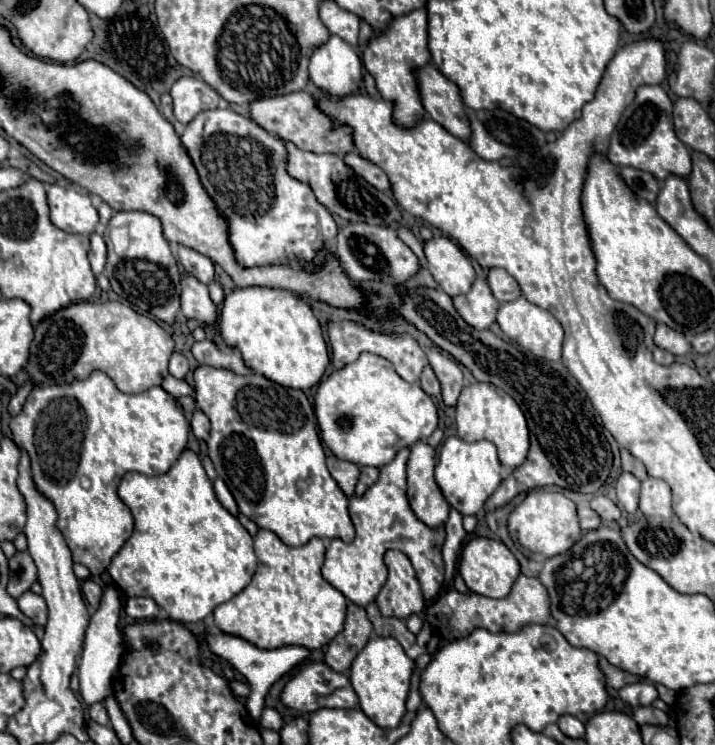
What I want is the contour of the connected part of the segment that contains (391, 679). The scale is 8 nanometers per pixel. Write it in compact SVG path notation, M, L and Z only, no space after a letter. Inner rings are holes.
M373 637L355 657L349 671L349 679L365 715L369 715L369 719L373 719L373 723L377 723L379 727L389 729L397 727L401 717L405 715L405 699L409 693L413 673L415 673L415 661L411 661L405 655L403 647L395 639Z

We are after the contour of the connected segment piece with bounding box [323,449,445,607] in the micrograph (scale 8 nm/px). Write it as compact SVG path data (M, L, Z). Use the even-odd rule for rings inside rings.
M409 449L397 451L397 457L381 467L379 479L365 495L353 495L349 499L349 515L355 525L355 539L351 543L343 543L341 539L331 539L325 553L323 577L339 589L351 603L365 607L371 603L381 587L385 585L385 563L383 553L387 549L413 551L413 569L417 571L423 597L427 601L435 599L441 591L445 567L441 559L441 545L445 541L445 529L429 529L423 525L411 511L407 503L407 481L405 481L405 465L409 459Z

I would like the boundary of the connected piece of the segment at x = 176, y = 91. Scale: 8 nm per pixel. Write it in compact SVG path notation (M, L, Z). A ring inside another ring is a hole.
M181 77L171 87L173 109L177 121L187 125L197 113L217 109L221 97L203 81L195 77Z

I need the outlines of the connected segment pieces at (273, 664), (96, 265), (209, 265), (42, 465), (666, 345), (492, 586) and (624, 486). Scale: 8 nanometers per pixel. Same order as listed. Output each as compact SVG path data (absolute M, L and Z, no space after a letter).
M225 633L209 635L207 637L207 645L209 645L209 649L215 655L227 659L247 679L247 683L251 687L251 695L247 699L247 709L249 709L251 717L255 719L255 723L259 721L259 715L261 715L261 709L263 709L263 699L265 699L267 691L271 689L271 685L309 657L309 649L307 647L287 645L287 647L279 647L279 649L269 649L267 651L267 649L259 649L259 647L247 643L245 639L239 639L239 637L233 637L233 635L225 635Z
M91 233L91 249L89 249L89 263L95 275L99 275L105 267L107 261L107 249L105 249L105 241L99 233Z
M179 247L179 253L177 253L177 259L179 263L183 265L183 269L193 275L197 281L201 283L211 283L213 277L215 277L215 267L213 267L213 261L201 253L197 253L195 249L189 249L189 247Z
M93 371L87 379L73 381L71 385L33 387L23 411L11 417L9 427L17 447L31 459L31 475L37 491L53 501L57 509L57 527L73 553L73 563L81 563L89 571L93 571L95 565L95 577L109 567L113 555L133 533L133 515L117 495L119 479L131 471L131 467L145 475L165 473L183 453L189 437L189 423L177 407L177 401L165 389L151 387L143 393L127 395L101 371Z
M657 323L655 345L673 353L673 355L685 355L689 351L689 341L681 333L673 331L671 327L667 327L663 323Z
M473 537L463 545L461 561L459 561L459 575L463 577L469 591L477 595L499 599L499 597L509 595L511 585L519 575L519 563L501 541L487 539L487 537Z
M623 473L619 479L617 479L617 499L619 503L623 505L623 509L627 513L635 513L639 507L637 507L637 499L639 499L639 487L641 483L629 475L629 473Z

